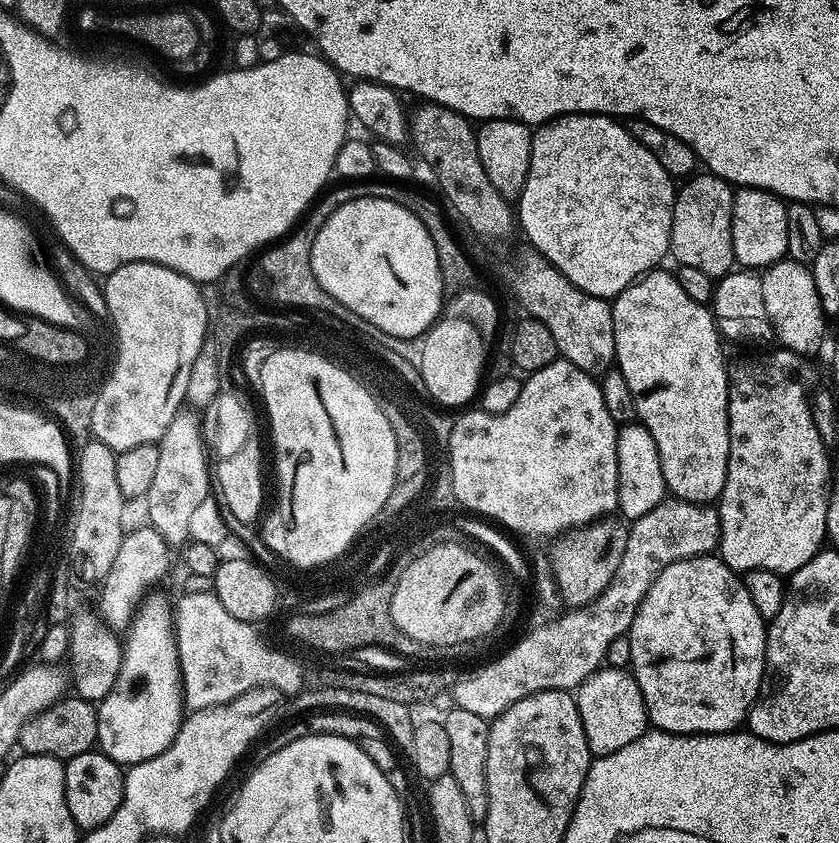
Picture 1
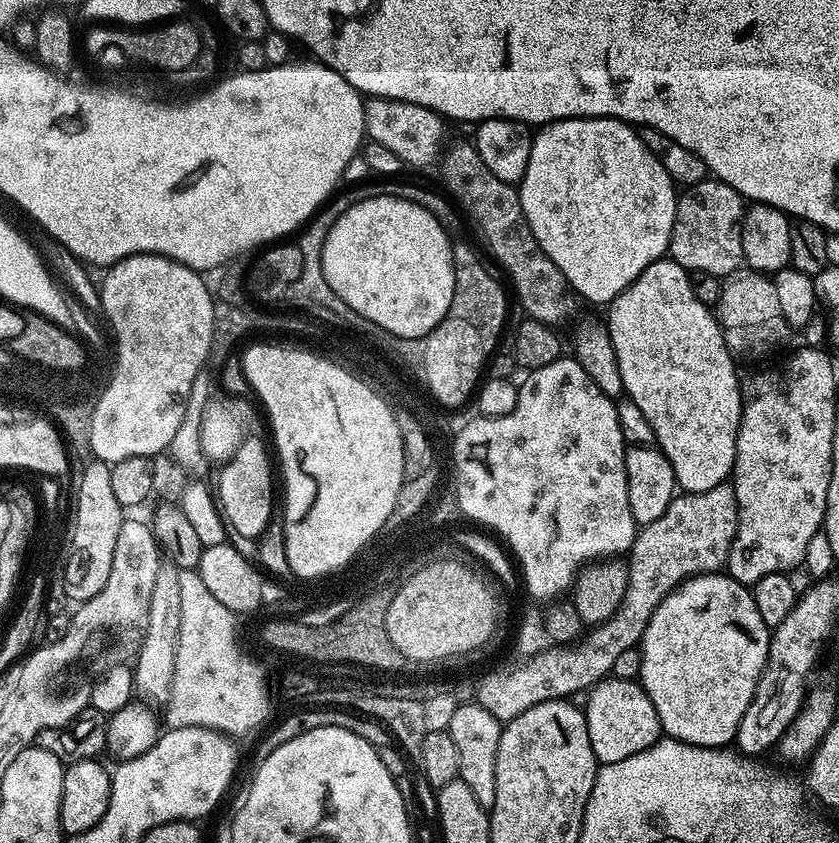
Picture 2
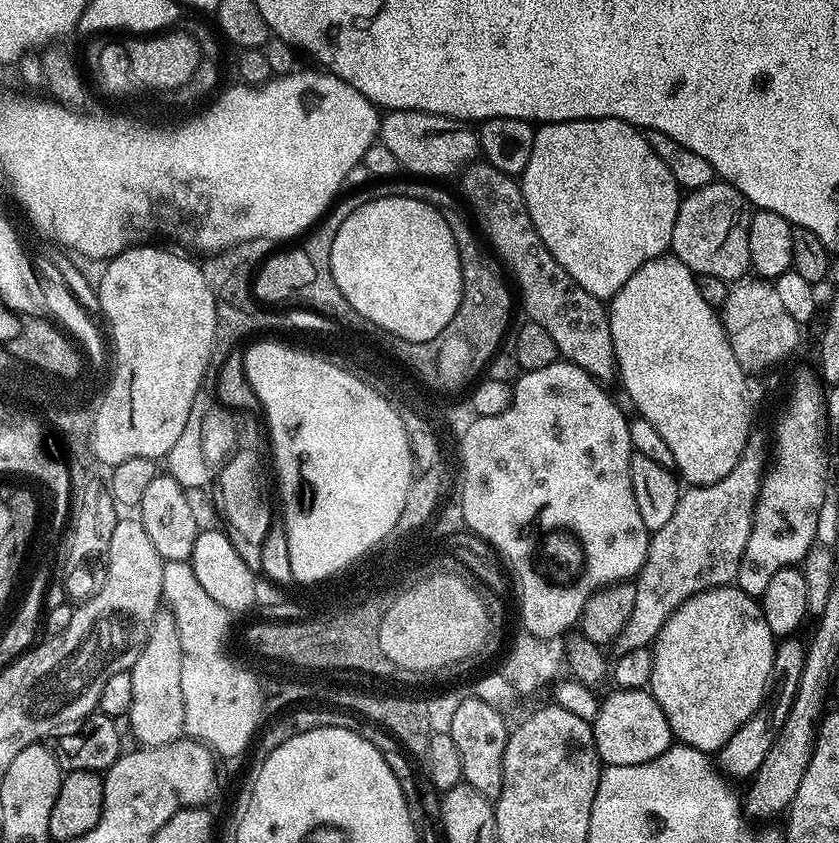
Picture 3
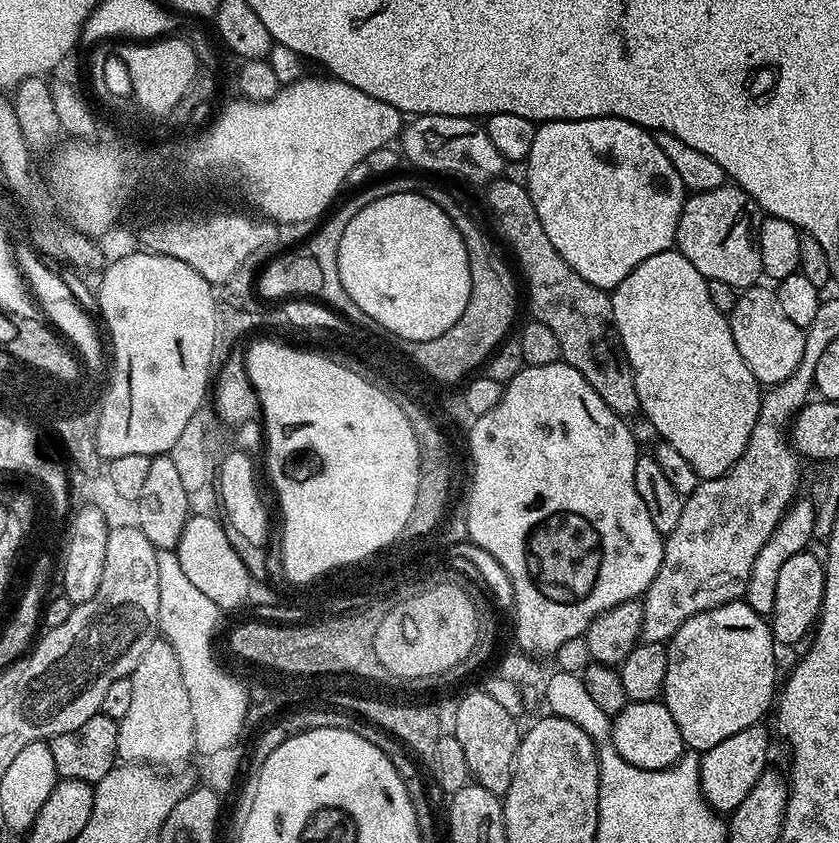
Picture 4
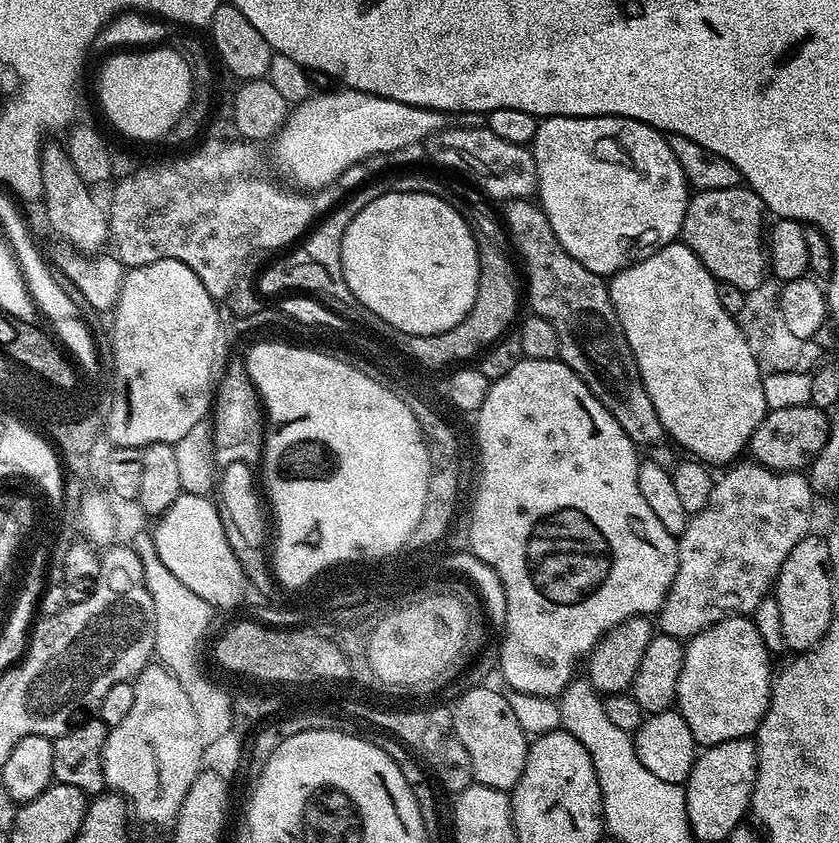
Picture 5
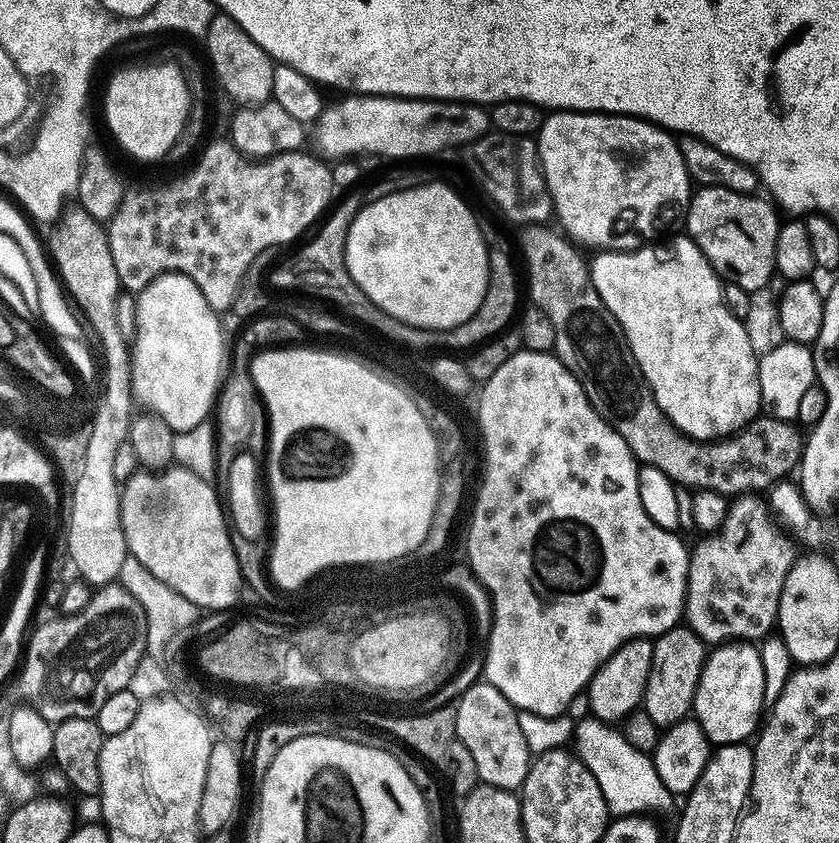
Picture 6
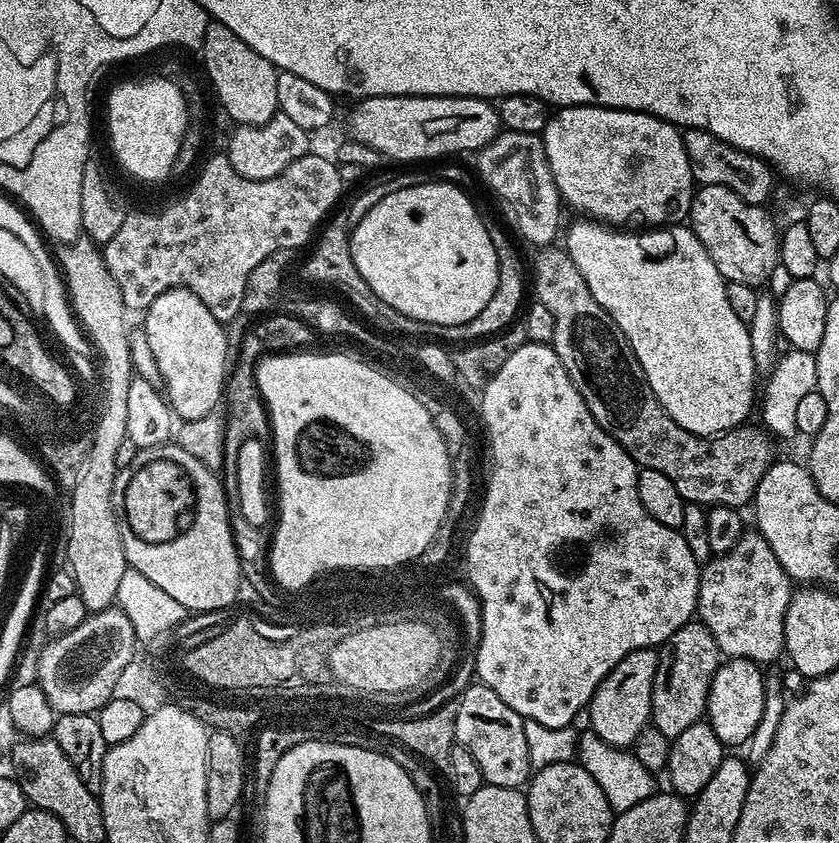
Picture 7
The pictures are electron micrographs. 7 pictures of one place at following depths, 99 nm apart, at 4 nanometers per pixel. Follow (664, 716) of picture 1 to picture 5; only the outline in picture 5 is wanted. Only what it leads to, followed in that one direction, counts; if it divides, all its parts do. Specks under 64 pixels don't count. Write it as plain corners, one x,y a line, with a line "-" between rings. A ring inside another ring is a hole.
747,615
728,616
709,628
703,628
684,644
684,661
682,674
678,674
675,707
682,718
686,718
686,726
690,726
690,734
694,734
697,745
711,746
743,740
751,737
765,723
774,679
774,668
772,672
768,659
770,653
762,642
762,634
758,634
756,621

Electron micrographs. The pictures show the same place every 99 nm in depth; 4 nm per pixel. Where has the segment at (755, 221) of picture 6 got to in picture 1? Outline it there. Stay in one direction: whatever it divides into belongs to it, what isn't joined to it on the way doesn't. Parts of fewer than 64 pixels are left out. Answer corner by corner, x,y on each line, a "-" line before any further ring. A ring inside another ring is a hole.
711,174
693,175
685,179
677,187
676,201
672,207
672,225
670,226
670,242
668,250
671,259
677,260
677,265
694,266
694,270
702,270
702,274
710,274
714,278
721,278
733,271
736,259
732,245
732,198
733,185
727,180

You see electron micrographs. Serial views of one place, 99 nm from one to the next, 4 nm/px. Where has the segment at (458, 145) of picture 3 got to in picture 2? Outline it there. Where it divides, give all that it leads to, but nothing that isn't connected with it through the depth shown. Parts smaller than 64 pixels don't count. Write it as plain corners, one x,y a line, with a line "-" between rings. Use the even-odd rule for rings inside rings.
374,96
364,100
364,130
367,139
378,146
387,146
409,169
435,165
442,152
445,117
414,102

